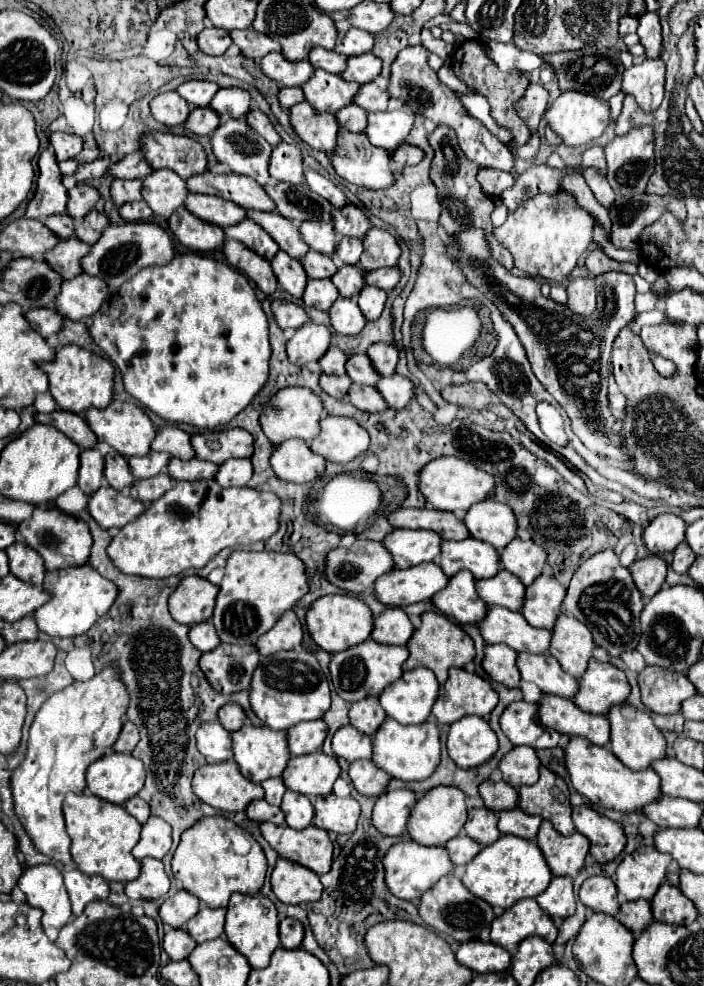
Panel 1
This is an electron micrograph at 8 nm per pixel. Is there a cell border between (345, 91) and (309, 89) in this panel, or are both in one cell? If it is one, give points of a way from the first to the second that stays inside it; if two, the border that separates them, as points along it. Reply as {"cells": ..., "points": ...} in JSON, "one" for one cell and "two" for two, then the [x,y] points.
{"cells":"one","points":[[345,100]]}

